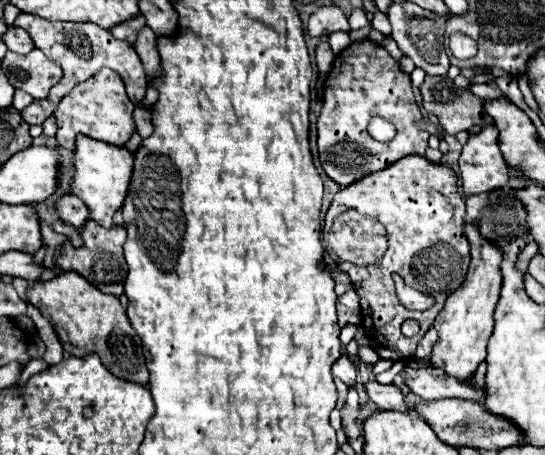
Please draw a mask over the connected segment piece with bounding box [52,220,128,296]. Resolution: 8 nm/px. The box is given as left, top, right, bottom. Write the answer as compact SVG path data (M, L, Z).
M88 220L86 226L80 230L84 238L84 248L70 248L70 242L66 240L62 244L62 256L54 256L52 264L64 272L78 272L84 276L90 284L94 284L104 294L122 296L124 294L124 280L128 274L126 260L122 254L122 244L126 240L126 228L114 226L114 228L102 228L94 220Z

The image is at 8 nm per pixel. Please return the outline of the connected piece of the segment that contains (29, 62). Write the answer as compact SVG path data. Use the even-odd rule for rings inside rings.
M34 48L30 54L20 56L16 52L6 52L2 68L14 88L22 88L36 100L48 96L50 88L62 80L62 68L46 58L42 50Z

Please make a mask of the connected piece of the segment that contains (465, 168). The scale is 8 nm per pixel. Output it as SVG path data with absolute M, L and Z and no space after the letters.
M486 126L480 134L470 136L462 148L458 166L464 196L504 188L508 184L510 168L498 148L498 130Z

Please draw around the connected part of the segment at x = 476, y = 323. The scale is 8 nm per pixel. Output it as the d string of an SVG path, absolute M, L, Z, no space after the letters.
M466 224L466 236L472 248L472 262L466 274L466 280L458 290L454 290L440 316L434 320L434 328L438 332L438 342L432 348L428 362L434 368L442 368L446 374L454 376L458 382L470 382L480 362L486 358L486 342L494 328L494 308L498 302L498 292L502 288L502 272L498 272L498 264L502 262L502 252L494 248L494 244L486 244L478 226Z

